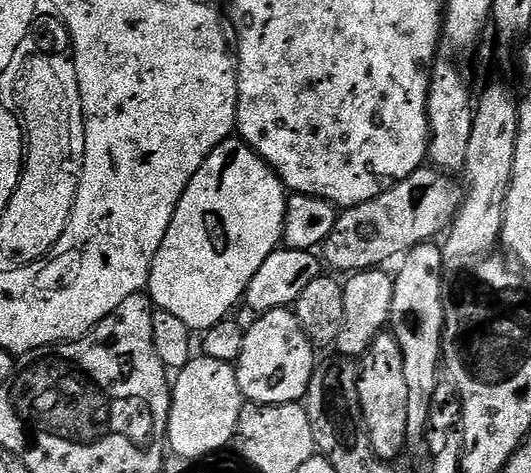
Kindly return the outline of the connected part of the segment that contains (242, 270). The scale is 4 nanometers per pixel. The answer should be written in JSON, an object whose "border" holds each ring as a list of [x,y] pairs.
{"border":[[[225,140],[217,144],[204,157],[204,163],[198,168],[198,172],[194,172],[194,176],[188,182],[188,187],[182,192],[176,204],[176,211],[164,232],[164,238],[161,239],[160,246],[157,247],[150,259],[150,265],[146,271],[146,294],[151,305],[157,311],[159,311],[158,309],[165,310],[170,317],[177,318],[182,325],[189,326],[190,329],[196,330],[195,332],[203,332],[214,324],[225,321],[229,317],[228,310],[234,309],[236,302],[238,306],[238,303],[243,299],[244,290],[248,286],[248,281],[254,276],[254,272],[262,266],[279,245],[285,201],[286,191],[284,185],[280,182],[280,178],[244,142]]]}

